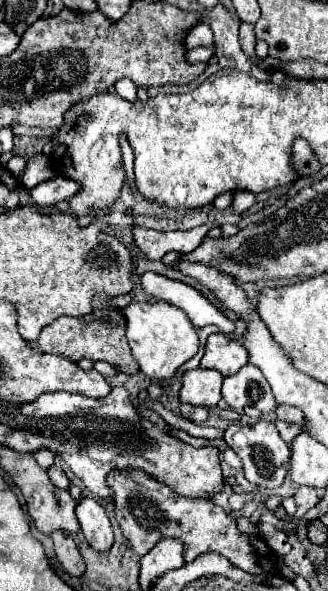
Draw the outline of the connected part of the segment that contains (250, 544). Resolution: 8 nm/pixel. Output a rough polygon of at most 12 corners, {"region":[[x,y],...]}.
{"region":[[114,470],[116,520],[138,556],[160,538],[186,562],[218,552],[268,574],[274,552],[212,500],[178,496],[142,470]]}

